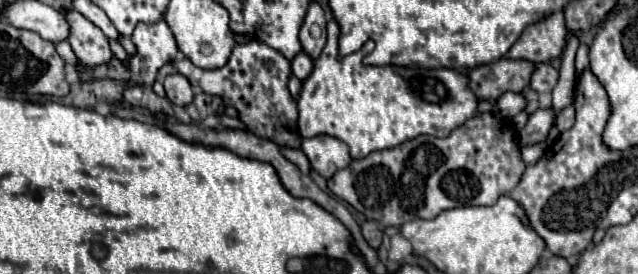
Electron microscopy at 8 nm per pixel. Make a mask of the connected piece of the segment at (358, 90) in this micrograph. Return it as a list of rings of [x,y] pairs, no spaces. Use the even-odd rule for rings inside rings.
[[[332,19],[332,21],[328,23],[328,43],[326,43],[326,47],[322,49],[320,57],[314,61],[312,73],[302,81],[302,91],[300,91],[300,95],[298,95],[298,115],[300,115],[298,127],[300,127],[300,135],[302,135],[302,137],[318,137],[318,135],[336,137],[336,139],[344,141],[344,143],[350,147],[350,155],[352,155],[354,159],[362,159],[362,157],[366,157],[366,155],[372,153],[372,151],[396,147],[396,145],[400,145],[400,143],[404,143],[404,141],[410,141],[412,137],[418,137],[418,135],[448,137],[448,133],[450,133],[452,129],[456,129],[456,125],[462,125],[466,119],[470,119],[470,117],[476,115],[476,105],[478,105],[478,101],[476,101],[476,97],[472,97],[472,89],[468,89],[468,77],[466,77],[466,73],[454,71],[454,69],[444,69],[444,67],[440,67],[440,69],[422,69],[422,67],[398,67],[398,65],[386,65],[386,67],[364,65],[362,59],[364,59],[364,57],[368,55],[368,51],[370,51],[368,45],[374,45],[372,41],[364,43],[364,47],[358,49],[356,53],[350,53],[350,55],[338,59],[338,35],[340,35],[340,27],[338,27],[338,23]]]

